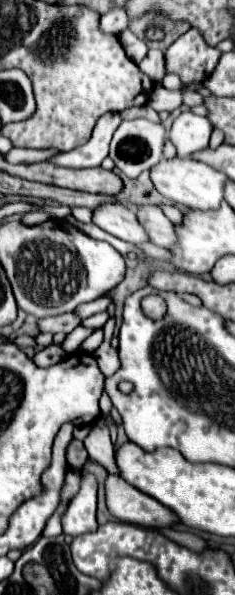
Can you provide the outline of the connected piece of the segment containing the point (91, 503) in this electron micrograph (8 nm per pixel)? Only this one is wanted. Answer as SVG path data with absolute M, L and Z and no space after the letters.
M83 476L81 490L71 500L63 516L63 532L75 538L97 530L95 510L97 510L97 482L93 476Z

